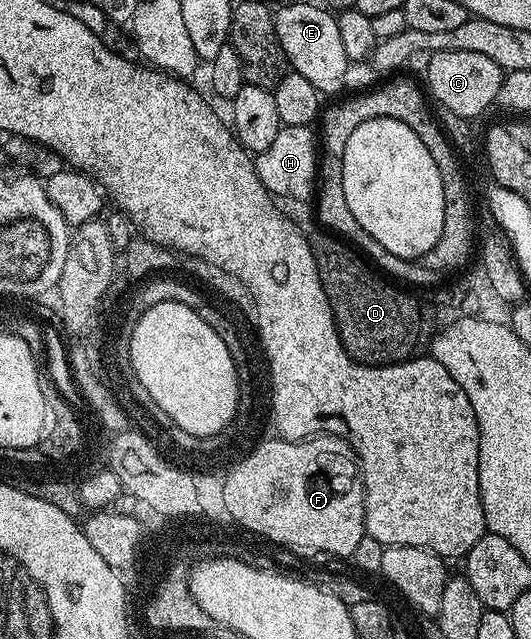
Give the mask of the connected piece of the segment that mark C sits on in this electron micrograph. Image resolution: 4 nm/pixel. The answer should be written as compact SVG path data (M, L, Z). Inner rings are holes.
M446 50L431 53L426 88L437 105L452 110L454 114L475 118L496 104L496 95L505 75L498 62L485 58L483 54L473 54L470 50Z

